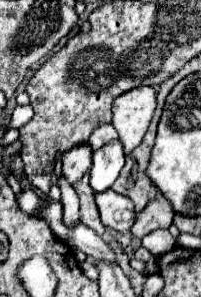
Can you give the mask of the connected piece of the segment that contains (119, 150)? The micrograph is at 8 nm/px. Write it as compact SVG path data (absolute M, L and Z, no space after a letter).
M119 140L99 148L93 154L93 166L89 170L91 190L95 194L109 190L113 186L113 182L117 180L123 164L125 164L125 154L123 154L123 146Z

